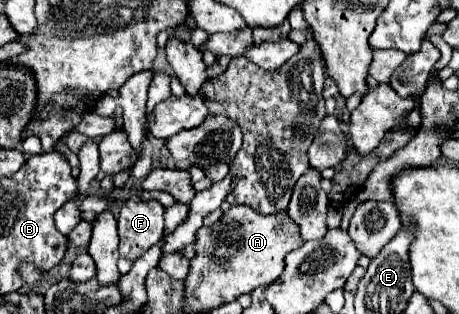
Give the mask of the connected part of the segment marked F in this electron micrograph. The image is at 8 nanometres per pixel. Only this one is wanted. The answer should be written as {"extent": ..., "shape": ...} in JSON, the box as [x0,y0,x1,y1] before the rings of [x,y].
{"extent":[118,194,164,260],"shape":[[[134,194],[124,202],[118,214],[120,256],[138,260],[152,244],[158,244],[164,232],[164,206],[158,200],[144,200]]]}

